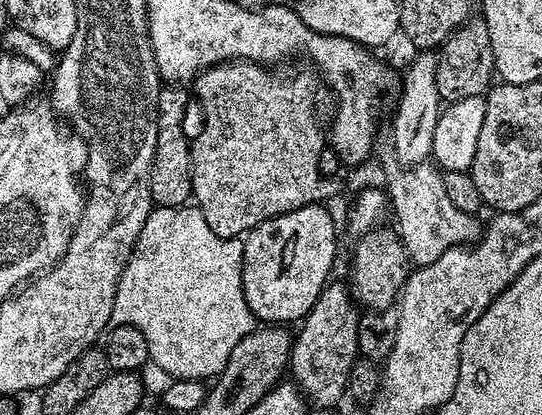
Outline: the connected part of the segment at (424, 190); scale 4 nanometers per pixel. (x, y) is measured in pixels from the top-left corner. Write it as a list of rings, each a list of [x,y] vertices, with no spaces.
[[[390,160],[386,166],[386,184],[389,209],[398,217],[398,237],[406,248],[407,259],[415,267],[426,266],[432,260],[440,260],[444,252],[454,246],[464,246],[478,241],[484,230],[483,223],[468,212],[462,212],[452,204],[448,192],[444,192],[443,171],[429,161],[418,166],[403,166]]]

